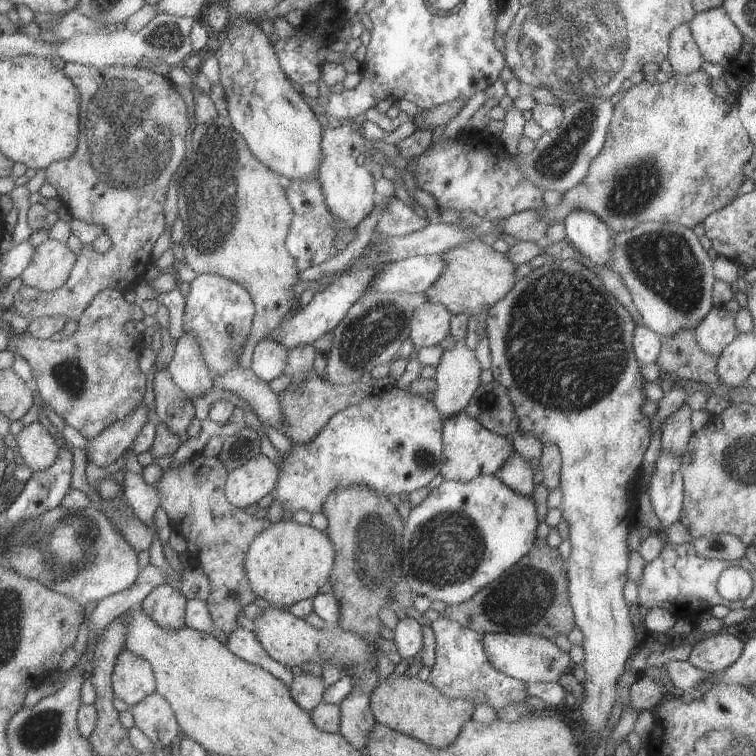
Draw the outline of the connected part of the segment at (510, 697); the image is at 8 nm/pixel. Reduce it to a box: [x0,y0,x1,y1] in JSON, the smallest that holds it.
[430,616,528,710]

